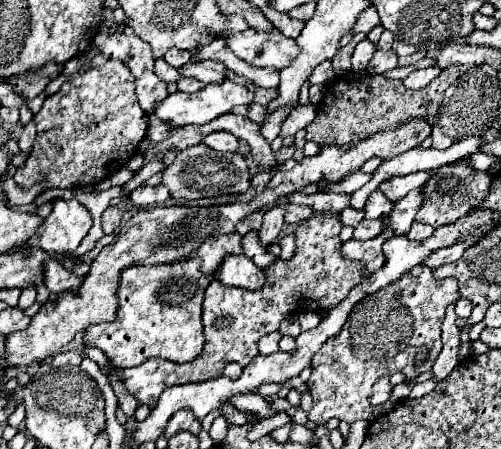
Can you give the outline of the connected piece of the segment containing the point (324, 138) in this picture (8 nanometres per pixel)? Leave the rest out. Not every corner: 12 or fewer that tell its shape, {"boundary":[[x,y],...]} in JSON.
{"boundary":[[371,75],[327,85],[307,141],[359,143],[433,117],[459,77],[425,89]]}

